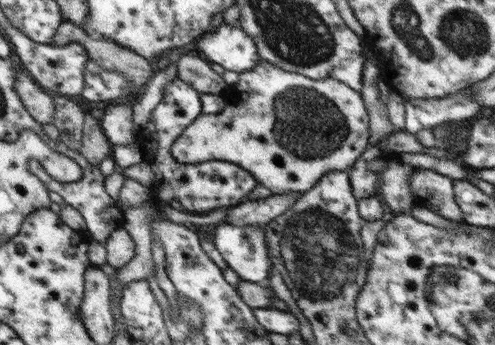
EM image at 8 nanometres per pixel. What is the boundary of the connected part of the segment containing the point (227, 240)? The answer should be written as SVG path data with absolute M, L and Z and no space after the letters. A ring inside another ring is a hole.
M219 223L213 243L228 266L242 280L258 284L268 282L273 265L262 227Z

